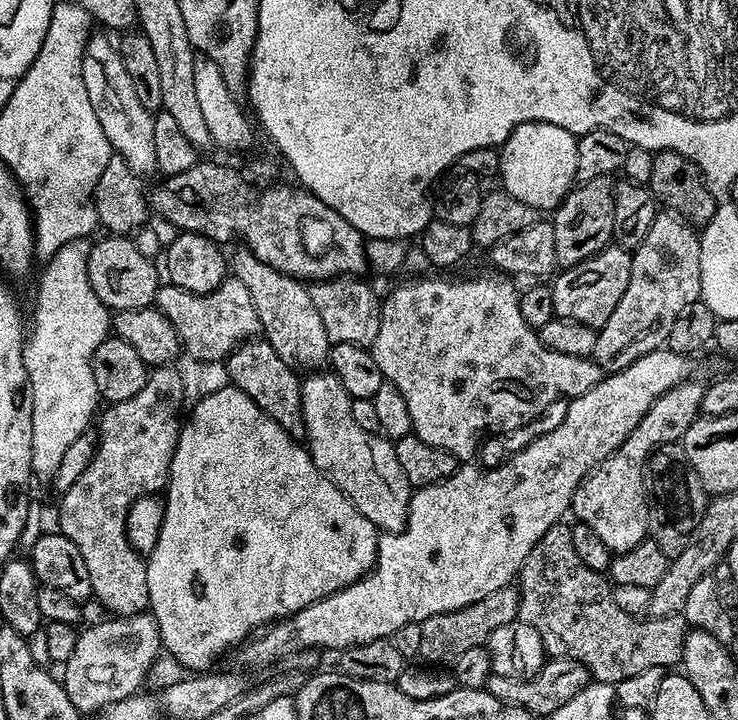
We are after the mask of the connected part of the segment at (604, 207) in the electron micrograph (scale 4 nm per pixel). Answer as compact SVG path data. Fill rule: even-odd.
M610 176L585 180L568 191L561 204L555 205L550 223L554 226L554 258L557 269L578 266L578 262L586 262L586 258L598 254L613 243L616 186L617 181Z

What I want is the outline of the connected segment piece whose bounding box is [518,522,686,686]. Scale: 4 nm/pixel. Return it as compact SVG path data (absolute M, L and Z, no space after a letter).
M561 522L550 526L538 542L534 542L534 550L520 567L518 577L520 589L519 619L524 624L534 626L538 630L538 638L542 638L542 646L549 657L562 660L573 660L585 664L593 681L615 686L626 678L634 678L634 674L642 674L642 670L663 668L672 670L682 661L686 625L683 615L653 616L641 618L626 614L626 610L618 607L614 602L613 585L609 577L603 572L590 570L585 566L582 558L574 551L574 538L571 527Z

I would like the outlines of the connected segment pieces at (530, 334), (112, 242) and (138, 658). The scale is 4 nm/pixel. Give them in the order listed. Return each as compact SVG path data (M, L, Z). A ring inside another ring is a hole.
M500 274L492 276L468 276L465 280L416 280L413 284L400 284L388 297L383 297L380 306L380 325L378 326L378 338L374 338L371 346L374 362L378 362L378 370L382 370L385 381L393 384L406 398L406 410L410 410L410 422L412 432L422 442L430 442L430 446L438 446L438 450L450 450L457 461L468 462L476 452L483 436L491 432L512 432L515 428L524 428L531 420L536 420L556 399L560 392L564 398L580 396L586 390L590 390L602 379L600 367L591 359L570 354L558 354L546 346L542 346L539 335L526 322L522 322L522 310L518 310L518 298L520 293L517 285L511 279Z
M112 234L106 236L106 239L95 241L92 244L92 250L87 260L87 274L99 300L111 311L149 308L155 303L156 296L162 286L162 278L160 280L158 276L156 264L153 259L148 258L138 250L135 241L131 237L122 234Z
M139 612L133 616L118 616L115 618L101 618L97 624L89 624L81 631L77 638L77 646L82 650L82 660L92 660L92 674L94 676L108 676L108 686L112 686L112 704L122 702L122 698L130 698L141 691L140 683L148 676L152 663L162 656L160 631L156 620L148 612Z

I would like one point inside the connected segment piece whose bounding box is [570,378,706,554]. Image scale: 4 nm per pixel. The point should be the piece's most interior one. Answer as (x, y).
(612, 500)

